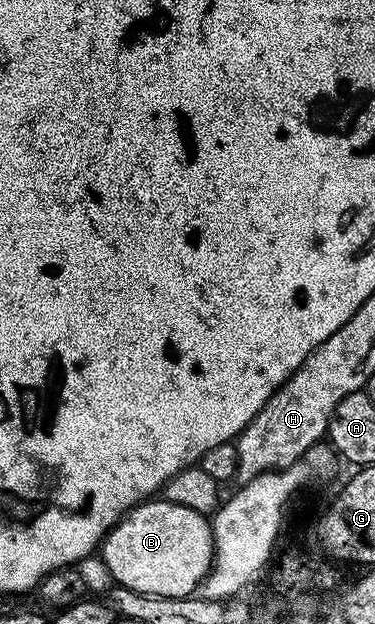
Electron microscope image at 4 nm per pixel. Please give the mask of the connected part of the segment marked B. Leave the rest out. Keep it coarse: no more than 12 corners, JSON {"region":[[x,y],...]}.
{"region":[[150,498],[99,556],[122,588],[184,600],[213,567],[210,521]]}

